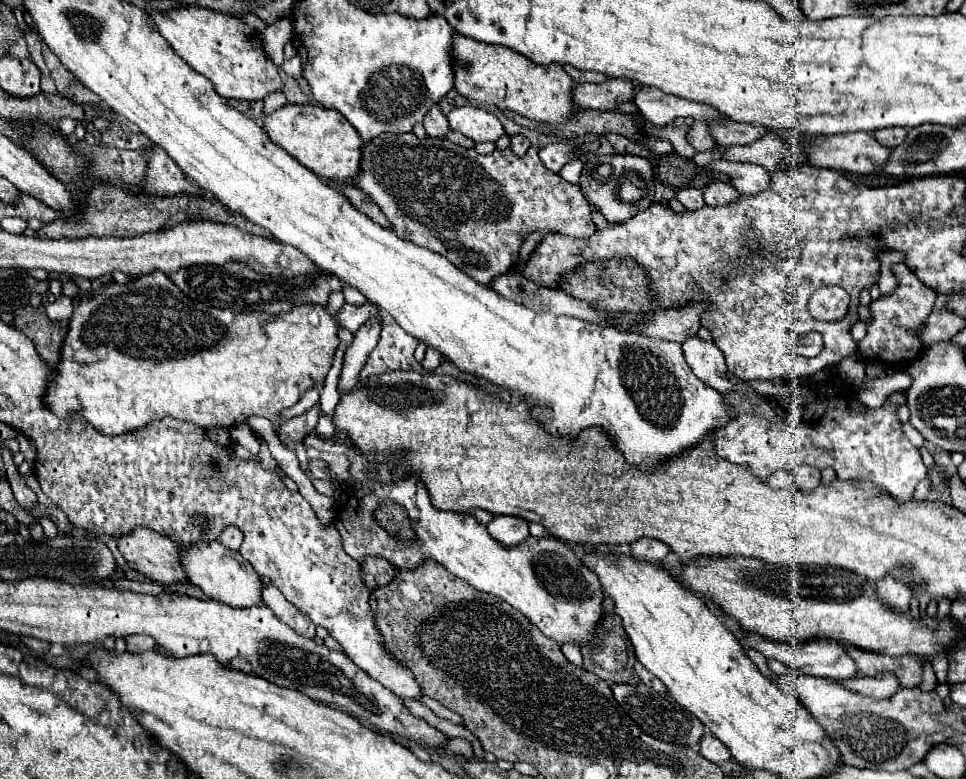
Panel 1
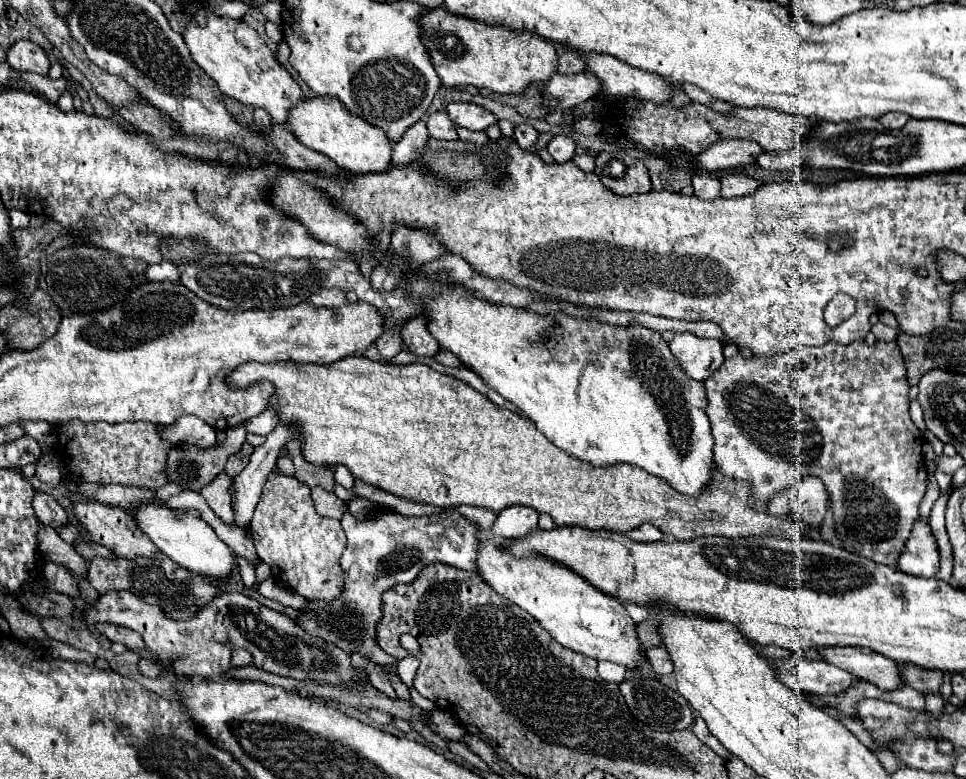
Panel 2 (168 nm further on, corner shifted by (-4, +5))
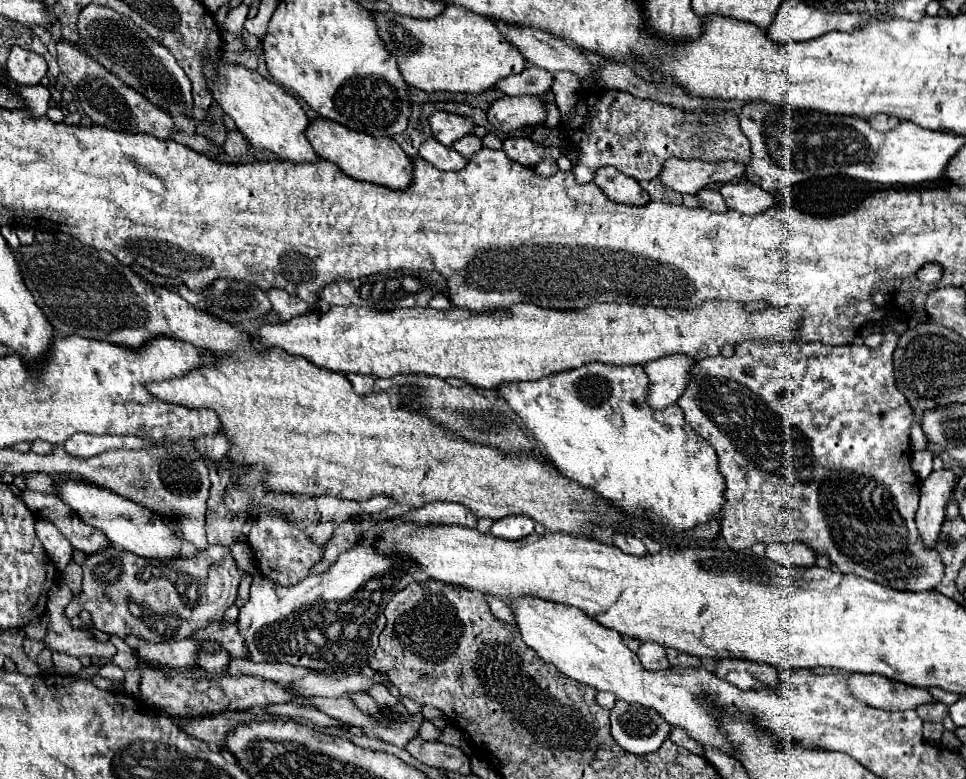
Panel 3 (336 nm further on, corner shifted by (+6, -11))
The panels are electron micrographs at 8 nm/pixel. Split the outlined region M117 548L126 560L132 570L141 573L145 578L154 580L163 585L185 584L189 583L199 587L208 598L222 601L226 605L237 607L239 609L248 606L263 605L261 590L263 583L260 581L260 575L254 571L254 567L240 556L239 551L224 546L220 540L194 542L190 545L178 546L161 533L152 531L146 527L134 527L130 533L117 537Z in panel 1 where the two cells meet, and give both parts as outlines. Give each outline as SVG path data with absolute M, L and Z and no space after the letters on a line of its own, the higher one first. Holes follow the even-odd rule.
M134 527L130 533L117 537L117 548L132 570L141 573L145 578L163 585L189 583L186 573L179 564L179 546L170 538L146 527Z
M220 540L179 546L179 564L186 573L189 584L199 587L208 598L239 609L263 605L261 576L240 556L239 551L225 547Z

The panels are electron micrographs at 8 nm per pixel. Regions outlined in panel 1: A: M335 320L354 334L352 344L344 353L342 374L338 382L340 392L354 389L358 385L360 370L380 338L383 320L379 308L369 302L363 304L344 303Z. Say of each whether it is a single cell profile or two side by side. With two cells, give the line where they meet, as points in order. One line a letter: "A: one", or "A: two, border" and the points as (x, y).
A: two, border (378, 316), (369, 317), (353, 333)

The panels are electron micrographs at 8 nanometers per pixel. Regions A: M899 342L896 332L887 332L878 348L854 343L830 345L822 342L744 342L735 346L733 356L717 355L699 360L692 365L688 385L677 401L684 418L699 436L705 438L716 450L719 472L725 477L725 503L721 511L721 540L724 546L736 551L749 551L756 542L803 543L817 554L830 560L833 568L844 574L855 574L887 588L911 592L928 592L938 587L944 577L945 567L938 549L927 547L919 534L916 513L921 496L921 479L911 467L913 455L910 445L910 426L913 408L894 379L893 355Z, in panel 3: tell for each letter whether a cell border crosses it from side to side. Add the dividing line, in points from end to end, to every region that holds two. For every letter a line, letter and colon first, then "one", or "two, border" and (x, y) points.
A: one

